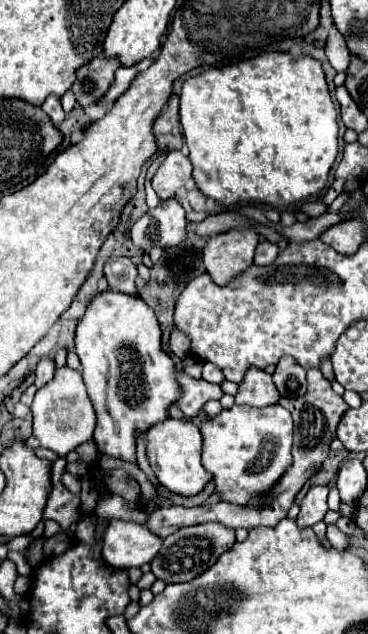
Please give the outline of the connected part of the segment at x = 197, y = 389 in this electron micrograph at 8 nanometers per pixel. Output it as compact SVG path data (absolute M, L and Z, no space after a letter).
M180 372L178 382L182 386L182 398L176 402L176 406L188 416L194 418L198 410L208 402L208 400L220 400L222 390L216 384L210 384L206 380L194 380L188 374Z

